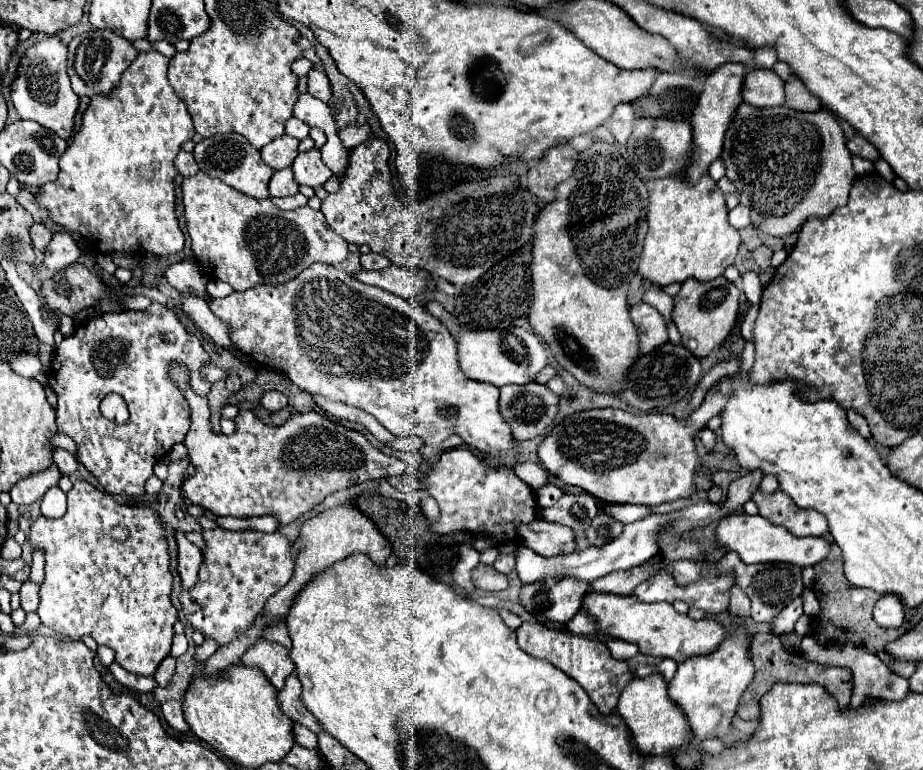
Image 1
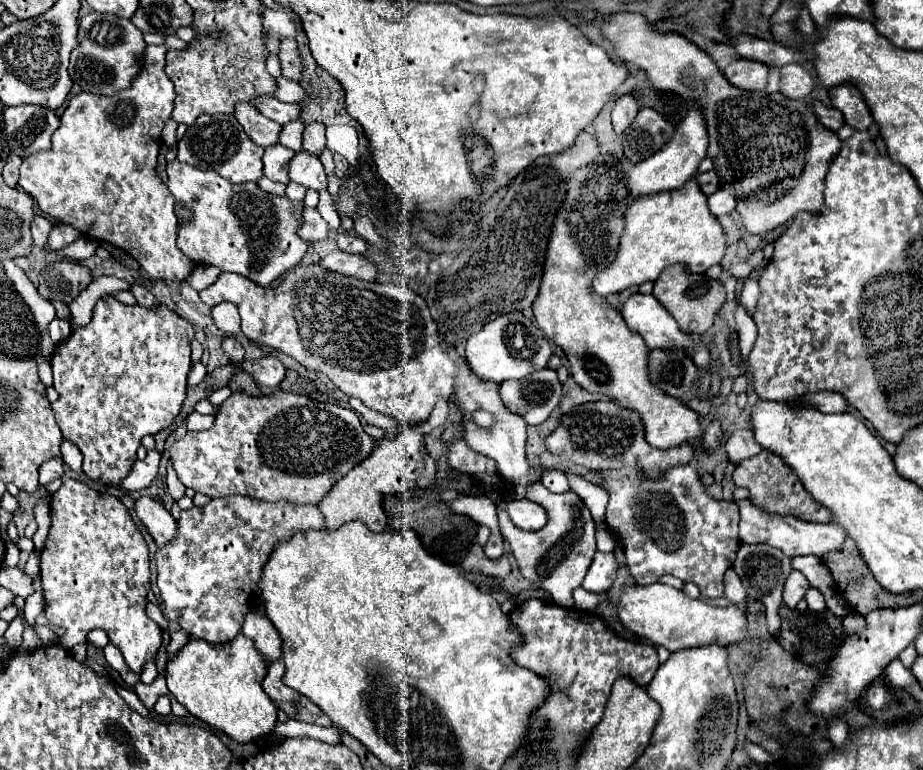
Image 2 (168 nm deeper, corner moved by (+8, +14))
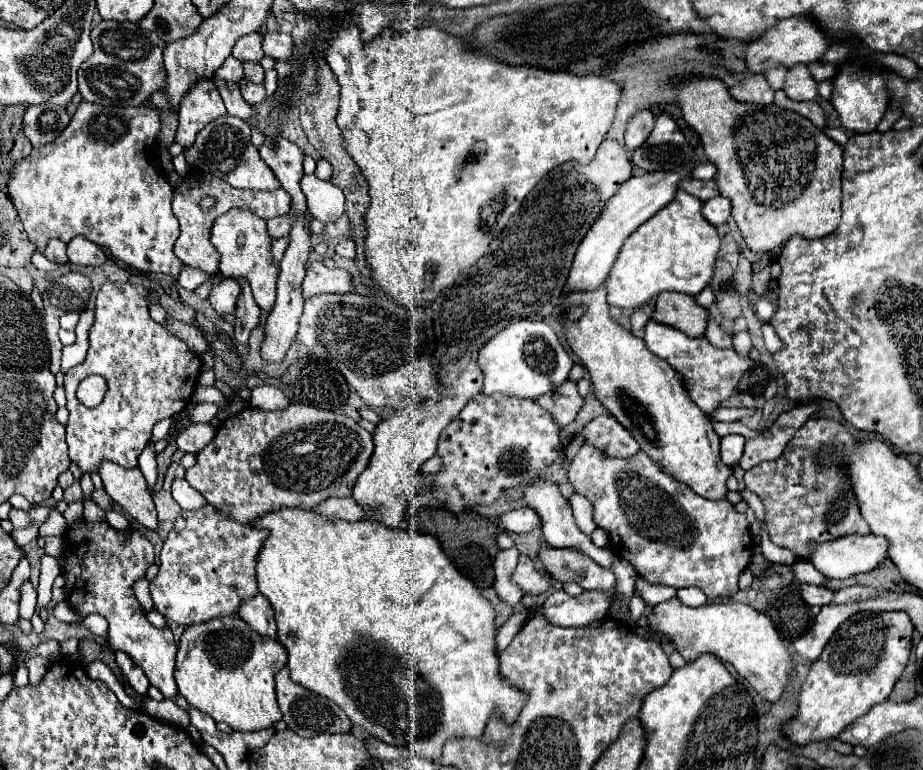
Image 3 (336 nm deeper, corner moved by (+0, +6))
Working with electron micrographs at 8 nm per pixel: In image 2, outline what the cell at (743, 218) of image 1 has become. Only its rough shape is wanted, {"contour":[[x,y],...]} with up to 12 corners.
{"contour":[[726,189],[708,197],[708,207],[716,217],[736,209],[736,197]]}

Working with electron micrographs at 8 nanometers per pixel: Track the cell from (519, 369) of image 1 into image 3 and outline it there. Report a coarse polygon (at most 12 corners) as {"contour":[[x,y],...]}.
{"contour":[[520,319],[480,351],[484,393],[528,399],[574,365],[552,327]]}

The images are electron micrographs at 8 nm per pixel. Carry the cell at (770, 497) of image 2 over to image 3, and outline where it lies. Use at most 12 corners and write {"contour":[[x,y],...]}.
{"contour":[[812,417],[778,459],[746,471],[774,545],[870,533],[840,461],[858,441]]}

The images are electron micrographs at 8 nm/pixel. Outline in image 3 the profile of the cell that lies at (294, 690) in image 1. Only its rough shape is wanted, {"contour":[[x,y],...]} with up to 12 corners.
{"contour":[[276,673],[282,719],[300,737],[348,733],[336,703]]}

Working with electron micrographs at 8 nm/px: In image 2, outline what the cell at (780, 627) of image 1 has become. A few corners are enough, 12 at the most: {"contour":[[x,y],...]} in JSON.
{"contour":[[792,571],[784,585],[784,605],[794,609],[804,597],[808,579]]}

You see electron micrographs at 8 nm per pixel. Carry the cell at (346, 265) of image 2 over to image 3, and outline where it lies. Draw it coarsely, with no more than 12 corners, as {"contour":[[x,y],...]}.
{"contour":[[314,261],[302,281],[302,295],[348,293],[352,277]]}

